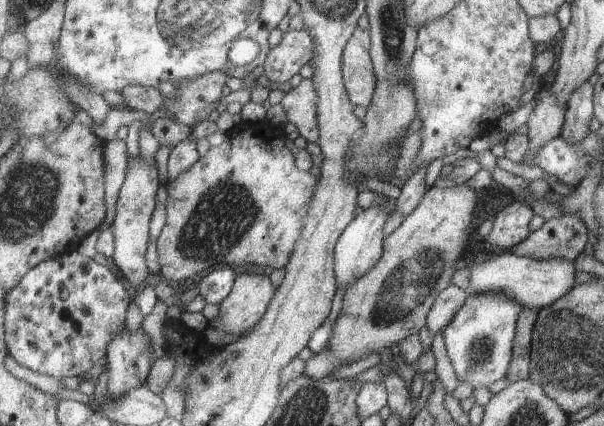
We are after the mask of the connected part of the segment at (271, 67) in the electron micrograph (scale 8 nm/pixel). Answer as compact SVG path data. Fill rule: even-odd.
M289 29L283 33L281 42L269 49L262 65L270 82L281 84L291 80L313 57L313 42L309 40L307 30Z

